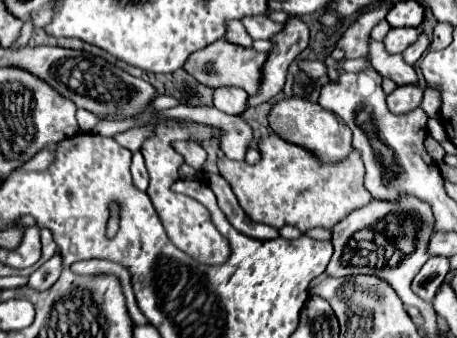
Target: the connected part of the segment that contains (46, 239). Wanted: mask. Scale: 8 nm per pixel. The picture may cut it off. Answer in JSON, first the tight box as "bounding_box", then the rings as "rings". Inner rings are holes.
{"bounding_box":[40,228,56,263],"rings":[[[42,228],[42,257],[40,257],[40,261],[44,263],[44,261],[48,261],[54,253],[56,253],[56,243],[54,243],[54,239],[52,239],[52,233],[50,233],[50,229]]]}

